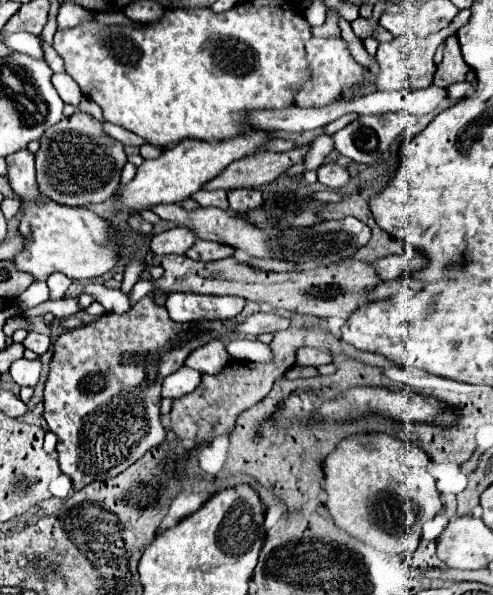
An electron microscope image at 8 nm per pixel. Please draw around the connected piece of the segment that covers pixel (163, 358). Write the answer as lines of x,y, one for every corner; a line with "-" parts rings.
144,296
130,312
126,314
102,314
100,318
96,318
94,322
86,324
86,326
80,326
80,328
74,328
74,330
68,330
64,332
56,342
54,342
54,356
50,360
50,372
48,372
48,380
46,380
46,386
44,386
44,418
48,422
48,428
58,436
58,446
56,446
56,452
58,452
58,464
60,464
60,472
70,476
72,478
72,484
74,484
74,490
80,490
84,488
86,484
94,482
94,480
108,480
108,478
114,478
118,476
120,472
124,472
128,466
132,466
134,462
138,462
148,450
152,448
158,448
164,440
166,440
166,430
164,426
160,424
160,386
162,386
162,380
176,372
180,366
184,366
186,358
200,346
208,344
210,340
218,340
222,336
230,336
236,332
236,326
240,324
240,318
232,318
232,320
194,320
194,322
174,322
168,318
168,312
164,306
158,306
150,296

